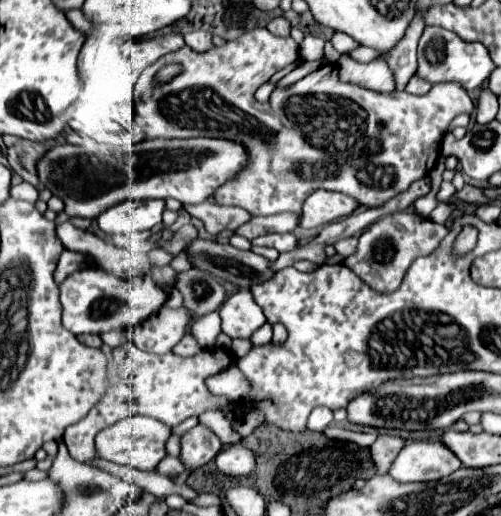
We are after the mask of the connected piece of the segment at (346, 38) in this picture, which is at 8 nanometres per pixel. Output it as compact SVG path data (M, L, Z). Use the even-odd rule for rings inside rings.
M335 32L331 38L331 44L339 54L345 54L345 52L359 48L359 42L355 42L355 38L351 38L349 34L343 34L343 32Z

